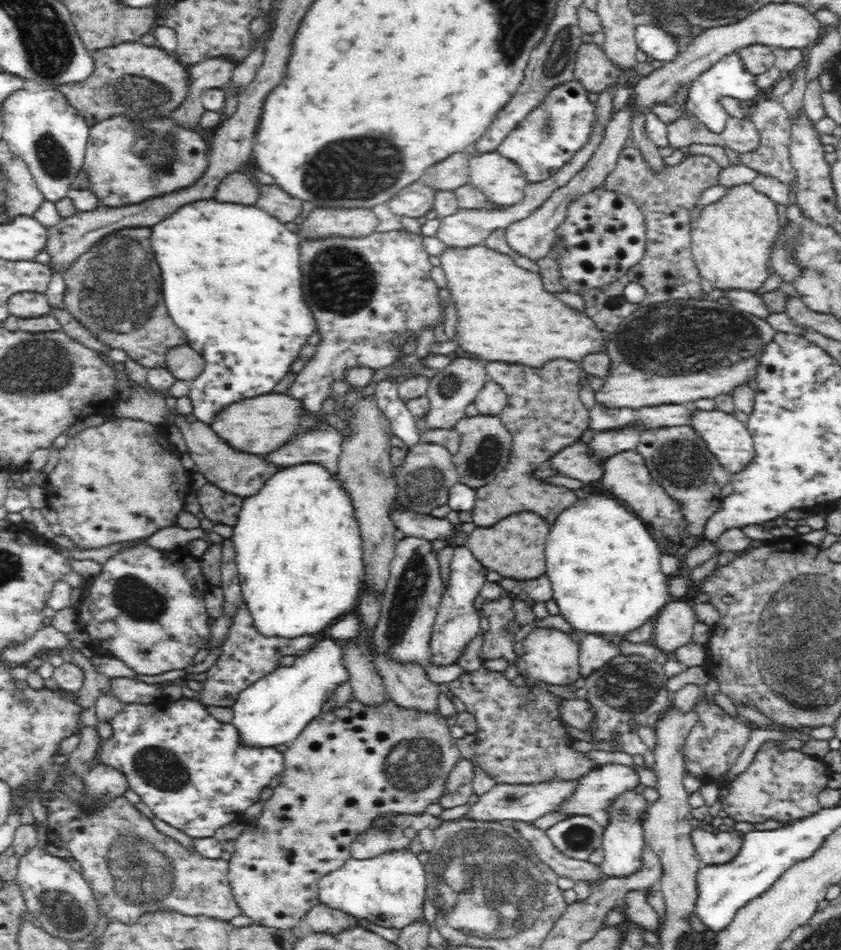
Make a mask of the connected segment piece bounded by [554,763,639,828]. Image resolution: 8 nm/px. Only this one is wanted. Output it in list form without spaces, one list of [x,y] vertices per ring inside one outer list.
[[[606,763],[596,766],[578,780],[575,792],[566,800],[562,799],[562,802],[558,802],[554,811],[562,812],[569,817],[588,816],[600,826],[606,828],[610,824],[609,808],[624,792],[633,791],[638,785],[639,777],[636,775],[636,771],[628,765]]]

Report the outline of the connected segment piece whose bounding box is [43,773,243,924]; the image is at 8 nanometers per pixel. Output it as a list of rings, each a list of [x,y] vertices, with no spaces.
[[[82,773],[72,776],[64,786],[62,786],[62,794],[58,796],[53,796],[47,802],[47,828],[43,830],[43,837],[47,842],[52,843],[58,848],[65,848],[71,852],[71,856],[77,866],[77,869],[82,873],[83,880],[88,882],[88,885],[91,886],[94,896],[94,904],[103,910],[103,915],[107,918],[108,924],[111,920],[116,919],[122,924],[136,924],[140,919],[142,914],[146,912],[152,912],[160,908],[167,908],[168,910],[175,910],[184,915],[196,915],[196,916],[207,916],[210,918],[215,918],[224,922],[229,922],[232,918],[236,916],[242,916],[243,910],[238,906],[238,903],[233,897],[233,892],[231,891],[229,876],[229,861],[223,859],[211,859],[205,856],[202,856],[194,848],[188,849],[184,847],[181,843],[173,839],[172,837],[166,836],[160,830],[154,827],[154,823],[151,821],[151,815],[147,813],[144,808],[141,806],[133,805],[126,797],[115,798],[115,801],[112,801],[110,804],[105,805],[105,807],[99,808],[98,810],[90,810],[93,813],[82,813],[80,811],[80,805],[78,805],[78,798],[83,794],[83,780]]]

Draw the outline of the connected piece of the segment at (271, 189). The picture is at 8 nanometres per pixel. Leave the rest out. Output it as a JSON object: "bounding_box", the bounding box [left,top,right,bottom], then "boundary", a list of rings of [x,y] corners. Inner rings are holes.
{"bounding_box":[255,184,303,224],"boundary":[[[276,184],[263,187],[263,194],[255,206],[269,212],[284,224],[293,222],[292,220],[299,214],[303,214],[303,202],[296,197],[290,197],[286,191],[282,191]]]}

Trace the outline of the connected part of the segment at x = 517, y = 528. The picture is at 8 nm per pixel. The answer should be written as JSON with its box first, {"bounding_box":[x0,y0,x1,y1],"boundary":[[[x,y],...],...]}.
{"bounding_box":[464,511,550,582],"boundary":[[[520,511],[500,519],[491,527],[476,527],[466,534],[464,546],[470,549],[474,558],[488,571],[494,570],[502,578],[506,576],[522,582],[538,578],[546,572],[545,544],[550,530],[550,526],[540,515],[532,511]]]}

